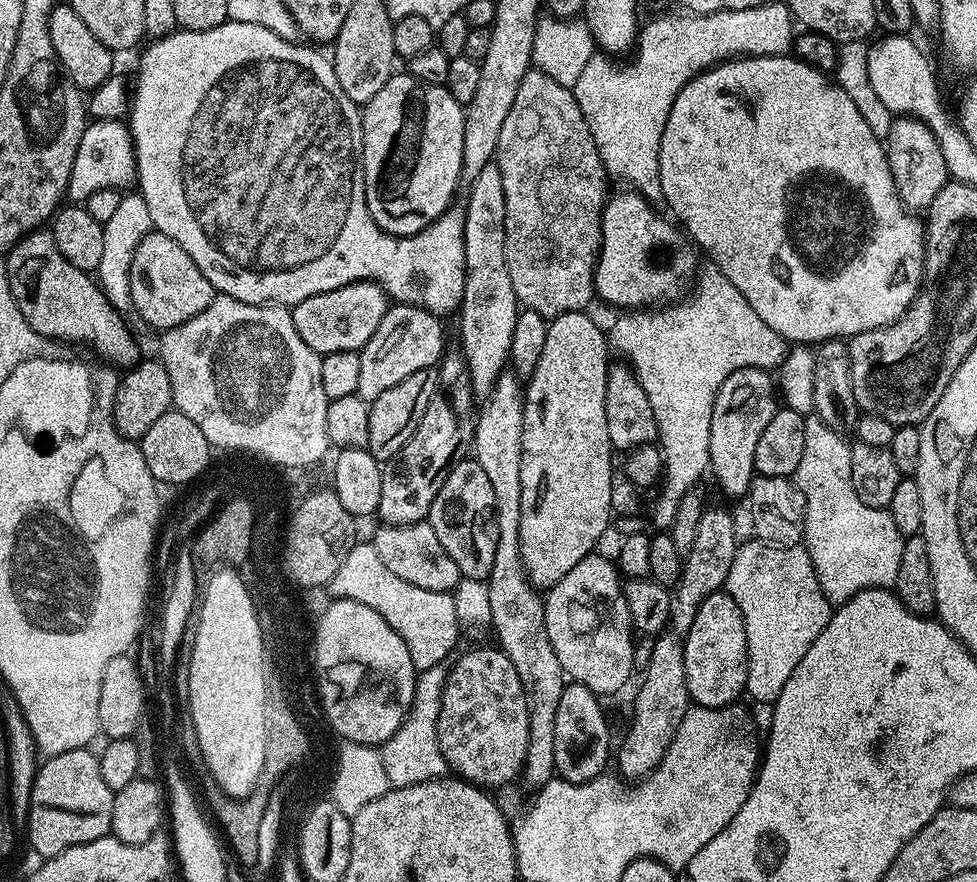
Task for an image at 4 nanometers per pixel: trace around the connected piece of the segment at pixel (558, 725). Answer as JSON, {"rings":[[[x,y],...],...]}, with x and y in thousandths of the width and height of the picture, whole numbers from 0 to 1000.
{"rings":[[[589,773],[578,774],[575,791],[571,795],[571,810],[567,810],[567,868],[568,879],[584,889],[599,889],[615,879],[622,866],[622,816],[614,804],[610,786]]]}

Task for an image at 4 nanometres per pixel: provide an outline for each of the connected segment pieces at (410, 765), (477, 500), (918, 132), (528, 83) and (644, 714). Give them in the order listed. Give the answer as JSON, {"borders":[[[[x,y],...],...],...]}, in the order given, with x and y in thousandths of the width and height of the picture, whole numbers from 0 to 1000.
{"borders":[[[[453,756],[436,757],[427,765],[422,798],[416,804],[414,816],[401,834],[388,845],[387,854],[400,892],[410,893],[460,879],[459,865],[454,862],[446,837],[446,810],[450,804],[450,785],[454,781],[455,765]]],[[[485,519],[475,520],[468,520],[456,537],[456,546],[452,546],[452,556],[444,560],[436,593],[444,596],[444,605],[448,605],[452,624],[465,633],[474,656],[498,659],[506,642],[506,624],[510,615],[506,554],[493,528],[489,528]]],[[[925,129],[914,135],[911,147],[907,155],[907,171],[909,175],[909,186],[913,189],[913,195],[917,202],[917,214],[921,218],[921,226],[925,228],[930,237],[949,237],[953,232],[955,224],[972,206],[972,198],[969,193],[968,180],[965,178],[964,166],[957,152],[945,137]]],[[[541,79],[534,88],[534,98],[530,98],[530,107],[526,107],[526,120],[522,120],[522,129],[518,129],[518,138],[514,138],[514,147],[510,152],[506,185],[514,197],[514,215],[518,215],[518,306],[522,308],[522,324],[526,324],[529,341],[536,349],[547,351],[558,361],[574,358],[580,354],[597,354],[608,340],[610,324],[610,296],[614,294],[614,276],[616,274],[616,247],[618,232],[624,226],[622,209],[624,201],[618,190],[616,179],[612,175],[612,166],[608,166],[608,156],[604,152],[604,143],[596,129],[590,115],[590,105],[582,96],[567,93],[559,83]]],[[[680,719],[672,722],[668,730],[659,773],[649,794],[647,828],[633,857],[633,866],[636,871],[634,874],[643,882],[657,882],[671,871],[701,805],[706,799],[701,771],[700,738],[697,729],[691,722]]]]}

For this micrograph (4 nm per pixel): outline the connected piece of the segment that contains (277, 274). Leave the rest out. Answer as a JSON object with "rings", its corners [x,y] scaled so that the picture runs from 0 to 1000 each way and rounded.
{"rings":[[[230,23],[229,26],[219,29],[215,34],[207,34],[206,36],[190,36],[181,34],[174,41],[169,41],[167,45],[159,46],[151,53],[151,60],[147,63],[143,77],[147,83],[143,86],[143,98],[141,104],[137,107],[137,112],[133,118],[133,135],[136,146],[136,158],[140,172],[141,189],[141,213],[142,221],[147,223],[149,234],[154,234],[154,247],[156,248],[156,257],[159,262],[170,265],[174,270],[178,270],[178,274],[182,274],[182,279],[186,279],[186,283],[190,283],[190,288],[194,288],[194,293],[199,293],[199,297],[203,302],[203,306],[207,306],[207,311],[211,311],[211,315],[217,321],[218,328],[224,334],[234,336],[235,338],[244,338],[244,342],[252,342],[253,345],[273,345],[275,342],[288,347],[298,347],[309,342],[313,338],[321,338],[321,333],[330,333],[334,329],[346,329],[346,324],[354,324],[355,322],[367,322],[376,320],[385,322],[386,325],[392,328],[404,344],[422,345],[426,349],[434,349],[443,357],[454,361],[458,354],[466,355],[470,350],[471,345],[475,341],[475,298],[477,297],[477,283],[475,282],[475,241],[470,235],[460,235],[458,239],[451,241],[442,254],[438,254],[420,268],[406,268],[399,263],[393,262],[385,254],[383,247],[377,241],[377,230],[375,229],[375,220],[373,219],[373,187],[371,185],[371,141],[366,135],[366,120],[354,107],[354,102],[350,100],[350,93],[346,93],[346,84],[342,84],[342,75],[339,67],[335,62],[331,63],[322,53],[316,52],[314,49],[303,50],[302,44],[294,45],[280,36],[274,34],[272,29],[264,29],[260,25],[244,25],[243,23]]]}

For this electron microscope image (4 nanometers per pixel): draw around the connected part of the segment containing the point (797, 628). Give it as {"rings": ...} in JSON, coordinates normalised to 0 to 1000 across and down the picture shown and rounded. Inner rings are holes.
{"rings":[[[769,610],[754,620],[744,651],[744,670],[759,694],[765,723],[763,783],[784,798],[793,797],[805,770],[813,762],[845,710],[852,686],[841,673],[827,622],[822,618],[793,618]]]}

